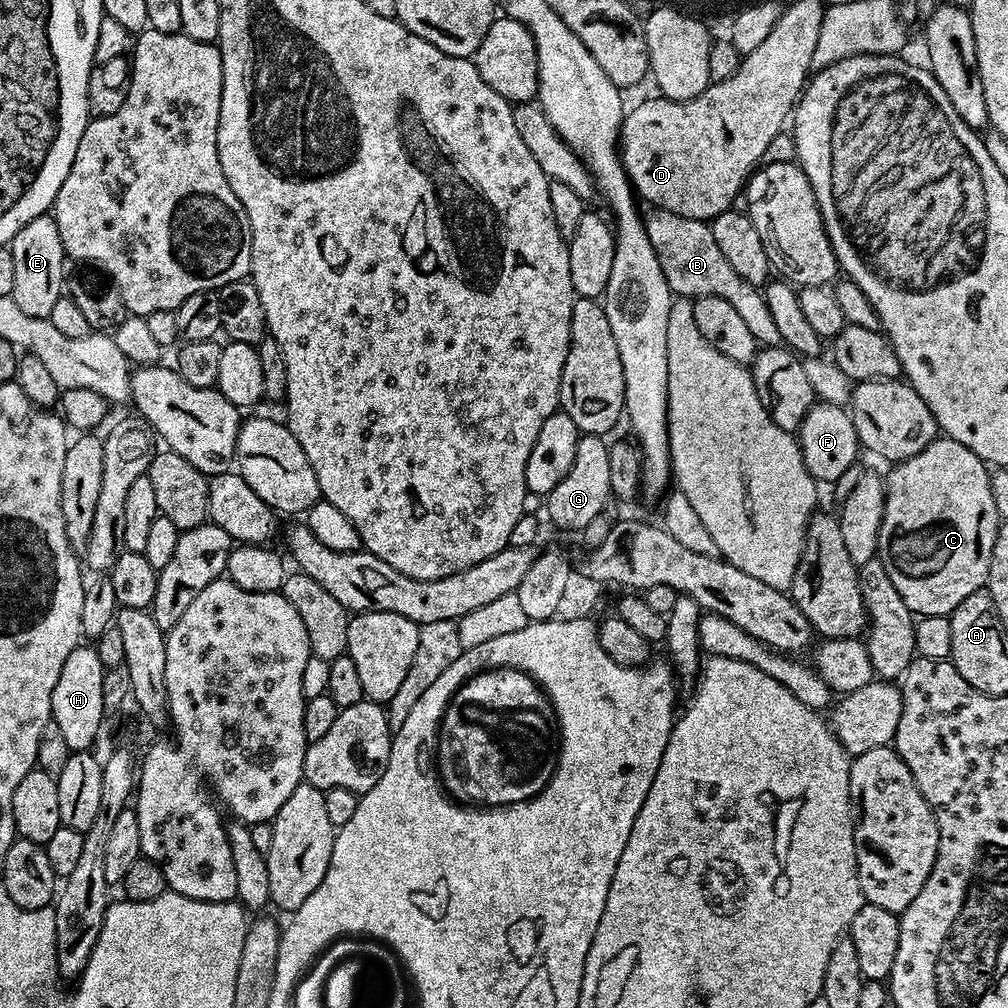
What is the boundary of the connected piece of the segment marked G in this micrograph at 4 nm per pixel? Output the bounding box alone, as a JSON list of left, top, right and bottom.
[546,435,613,533]

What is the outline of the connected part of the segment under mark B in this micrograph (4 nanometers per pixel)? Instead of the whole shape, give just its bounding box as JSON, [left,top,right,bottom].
[644,207,779,346]

